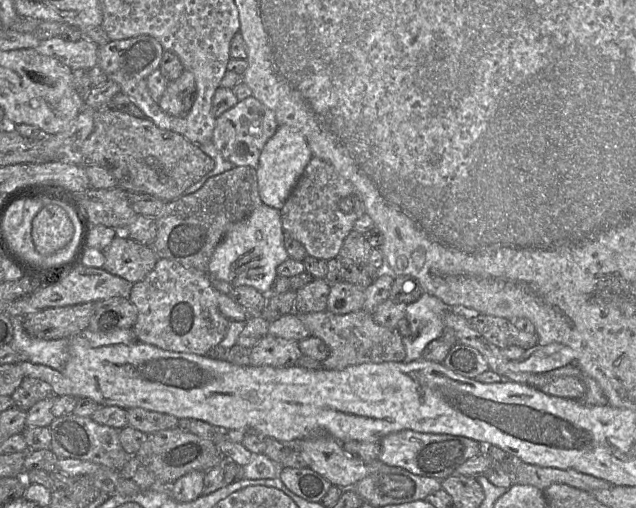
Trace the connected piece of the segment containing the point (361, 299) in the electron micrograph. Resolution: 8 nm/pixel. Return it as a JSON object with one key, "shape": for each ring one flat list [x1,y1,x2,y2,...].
{"shape":[[345,281,332,285,328,295,327,310,338,315,361,310,366,299,365,289]]}

